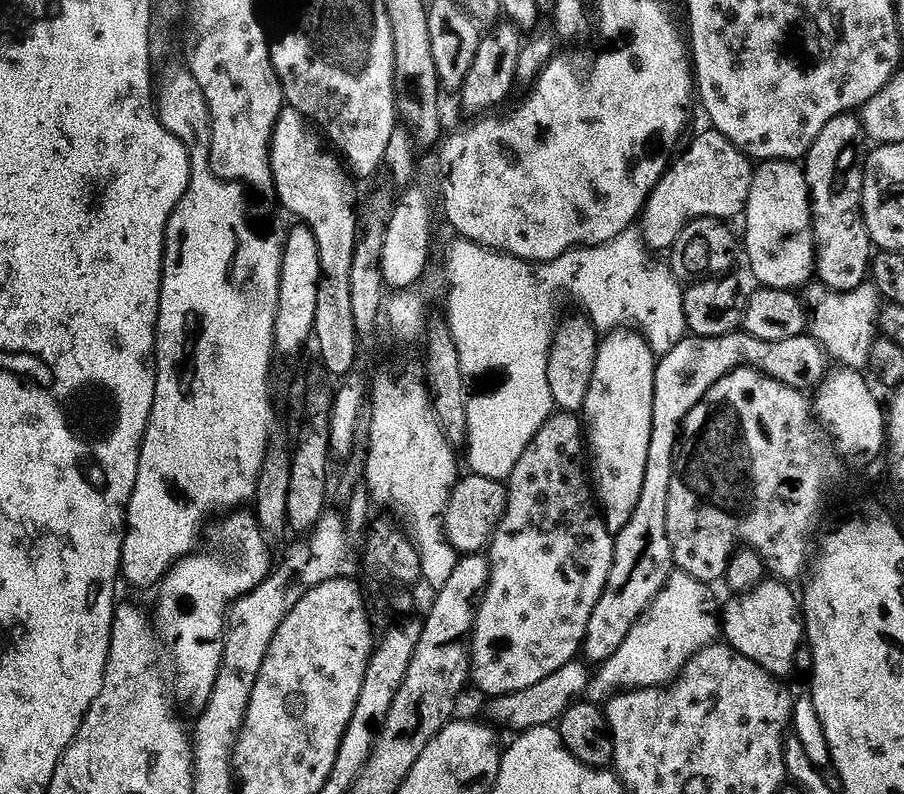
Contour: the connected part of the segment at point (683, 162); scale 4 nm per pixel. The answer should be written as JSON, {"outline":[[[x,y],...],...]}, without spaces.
{"outline":[[[705,129],[691,140],[677,159],[673,159],[648,192],[638,218],[638,231],[649,251],[669,249],[682,227],[696,217],[730,220],[743,211],[748,200],[753,165],[749,157],[738,151],[721,132]]]}

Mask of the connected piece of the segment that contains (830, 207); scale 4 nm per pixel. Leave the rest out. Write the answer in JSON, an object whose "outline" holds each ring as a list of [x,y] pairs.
{"outline":[[[856,114],[830,118],[808,147],[802,167],[812,205],[812,243],[816,250],[815,275],[834,291],[850,291],[865,283],[870,272],[870,241],[862,214],[862,174],[866,137]]]}

